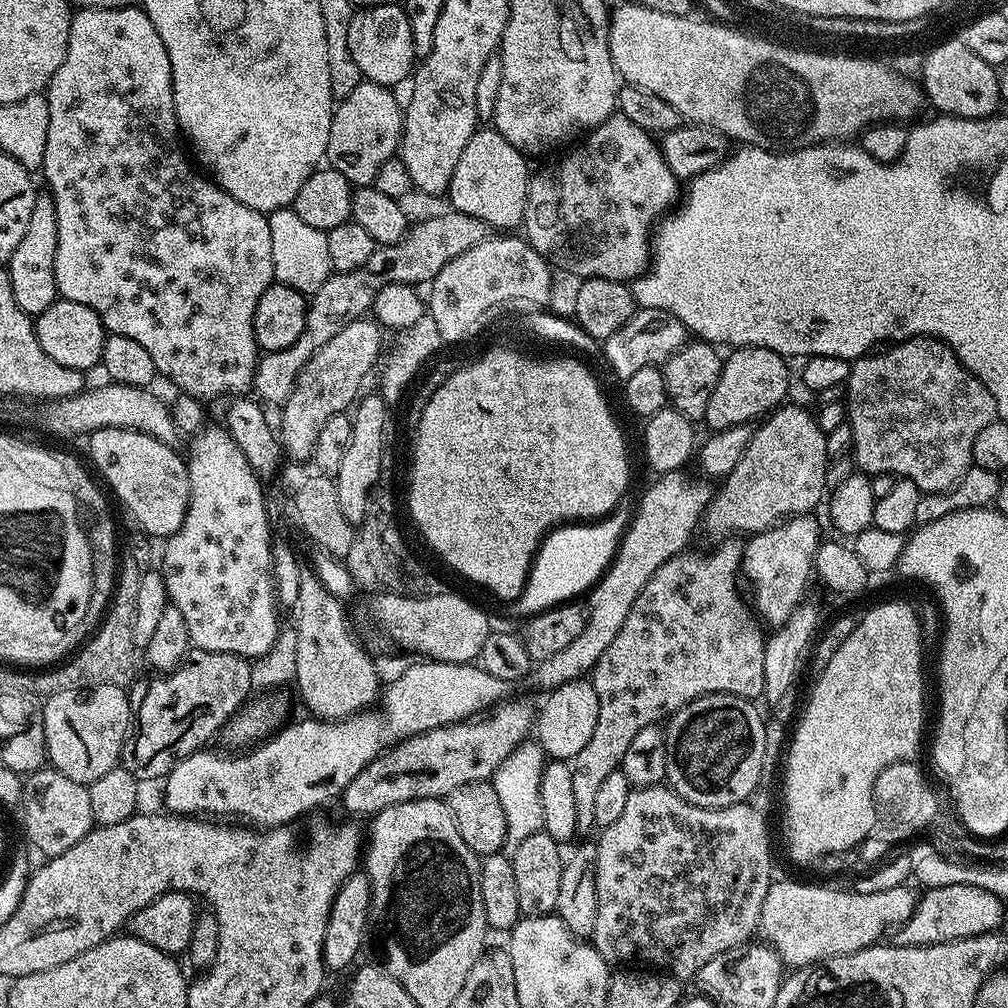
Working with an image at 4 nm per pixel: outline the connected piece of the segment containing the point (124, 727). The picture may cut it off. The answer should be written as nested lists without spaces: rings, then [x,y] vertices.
[[[118,686],[51,693],[43,701],[47,763],[66,774],[66,778],[86,785],[117,767],[121,763],[120,755],[123,752],[125,755],[130,725],[134,720],[134,704],[128,701],[126,693],[124,688]]]

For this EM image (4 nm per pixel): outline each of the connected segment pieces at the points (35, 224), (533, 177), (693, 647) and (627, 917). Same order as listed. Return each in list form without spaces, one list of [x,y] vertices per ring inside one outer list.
[[[37,195],[34,211],[30,213],[30,222],[26,226],[26,234],[22,234],[22,242],[18,242],[14,254],[6,265],[10,286],[14,290],[14,302],[22,306],[27,316],[33,318],[42,314],[58,299],[56,279],[54,278],[54,254],[58,250],[58,214],[54,210],[51,195]]]
[[[623,114],[606,118],[606,122],[593,128],[572,150],[569,156],[537,172],[535,169],[529,175],[523,235],[549,265],[557,269],[560,267],[575,278],[597,276],[631,282],[637,276],[643,276],[650,268],[654,225],[677,203],[682,192],[681,181],[672,173],[670,166],[666,166],[653,133],[630,122],[630,118]]]
[[[732,538],[719,541],[715,545],[716,552],[710,553],[709,556],[703,556],[700,552],[692,552],[693,550],[685,550],[679,552],[674,558],[670,558],[662,566],[658,566],[658,570],[654,570],[654,578],[650,578],[650,582],[646,582],[642,594],[638,594],[634,606],[630,606],[630,614],[626,614],[626,622],[622,622],[622,630],[618,630],[614,642],[610,642],[610,646],[606,646],[606,650],[602,650],[602,658],[598,658],[598,662],[593,666],[590,679],[598,694],[598,726],[594,726],[594,734],[590,734],[590,742],[586,742],[586,746],[582,746],[582,750],[578,750],[578,754],[570,761],[574,774],[574,806],[578,806],[577,833],[583,834],[583,832],[593,831],[594,801],[598,795],[598,789],[601,788],[602,781],[609,774],[614,774],[623,765],[626,749],[630,747],[630,742],[634,738],[634,734],[638,734],[638,730],[651,724],[660,724],[661,721],[671,716],[673,712],[677,712],[682,706],[689,704],[694,698],[706,694],[725,692],[731,696],[745,698],[763,697],[764,671],[766,670],[766,654],[764,653],[766,632],[763,632],[765,629],[762,627],[761,621],[754,615],[749,601],[745,597],[744,600],[740,597],[742,580],[738,573],[742,568],[742,548],[739,543],[736,545],[734,541],[735,539]]]
[[[663,783],[652,784],[649,788],[633,787],[630,798],[626,798],[626,807],[622,809],[618,822],[610,822],[610,826],[603,828],[599,833],[600,840],[595,843],[598,850],[596,867],[598,919],[594,922],[590,943],[609,965],[651,966],[653,969],[663,970],[675,976],[681,982],[687,982],[698,974],[698,970],[702,970],[702,966],[706,966],[706,962],[710,962],[710,958],[729,955],[753,939],[760,926],[762,904],[766,902],[766,894],[772,885],[774,873],[772,873],[772,840],[768,837],[768,824],[764,821],[763,814],[750,805],[751,803],[745,802],[725,808],[703,808],[697,804],[687,804],[675,790]]]

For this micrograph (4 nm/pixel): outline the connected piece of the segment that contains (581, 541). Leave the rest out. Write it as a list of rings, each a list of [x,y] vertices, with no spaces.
[[[624,506],[617,507],[607,516],[597,519],[595,522],[576,522],[571,526],[560,526],[544,537],[532,562],[532,568],[528,572],[528,580],[524,584],[522,594],[511,601],[510,608],[519,618],[535,616],[538,612],[544,612],[547,608],[555,608],[558,604],[572,602],[577,599],[576,595],[587,593],[599,581],[600,577],[608,570],[612,563],[616,549],[630,524],[630,512]]]

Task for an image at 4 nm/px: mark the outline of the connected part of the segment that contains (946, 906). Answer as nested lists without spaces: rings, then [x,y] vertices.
[[[955,884],[927,889],[919,897],[914,914],[895,929],[895,943],[906,946],[945,944],[951,940],[965,940],[967,936],[981,936],[997,931],[1004,920],[1005,901],[999,900],[982,886]]]

